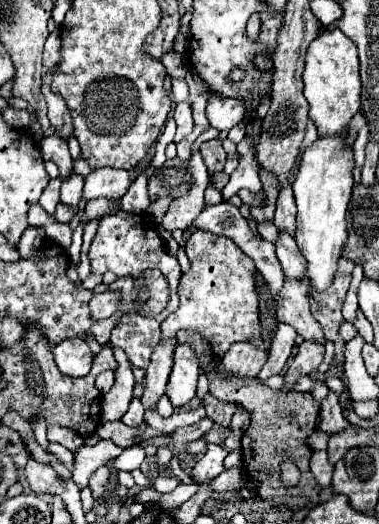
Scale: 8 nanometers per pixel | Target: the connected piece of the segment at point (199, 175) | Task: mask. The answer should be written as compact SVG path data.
M199 151L191 153L189 171L193 173L193 185L183 197L175 199L175 203L169 205L169 209L161 221L165 231L175 231L175 229L187 231L187 227L193 225L193 221L197 219L197 215L205 207L203 205L203 193L209 185L209 173L207 173L207 167L205 167Z

